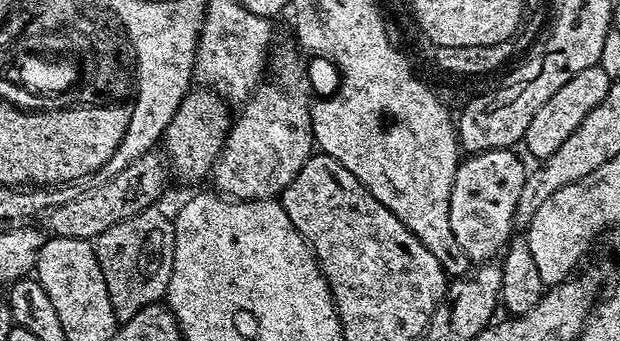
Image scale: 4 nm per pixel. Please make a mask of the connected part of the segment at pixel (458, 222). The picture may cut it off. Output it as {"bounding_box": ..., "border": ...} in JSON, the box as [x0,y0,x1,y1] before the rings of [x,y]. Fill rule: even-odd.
{"bounding_box":[450,149,526,263],"border":[[[512,149],[473,153],[456,166],[454,187],[450,191],[450,227],[469,262],[487,263],[501,256],[514,231],[514,207],[518,207],[525,176],[526,168]]]}

